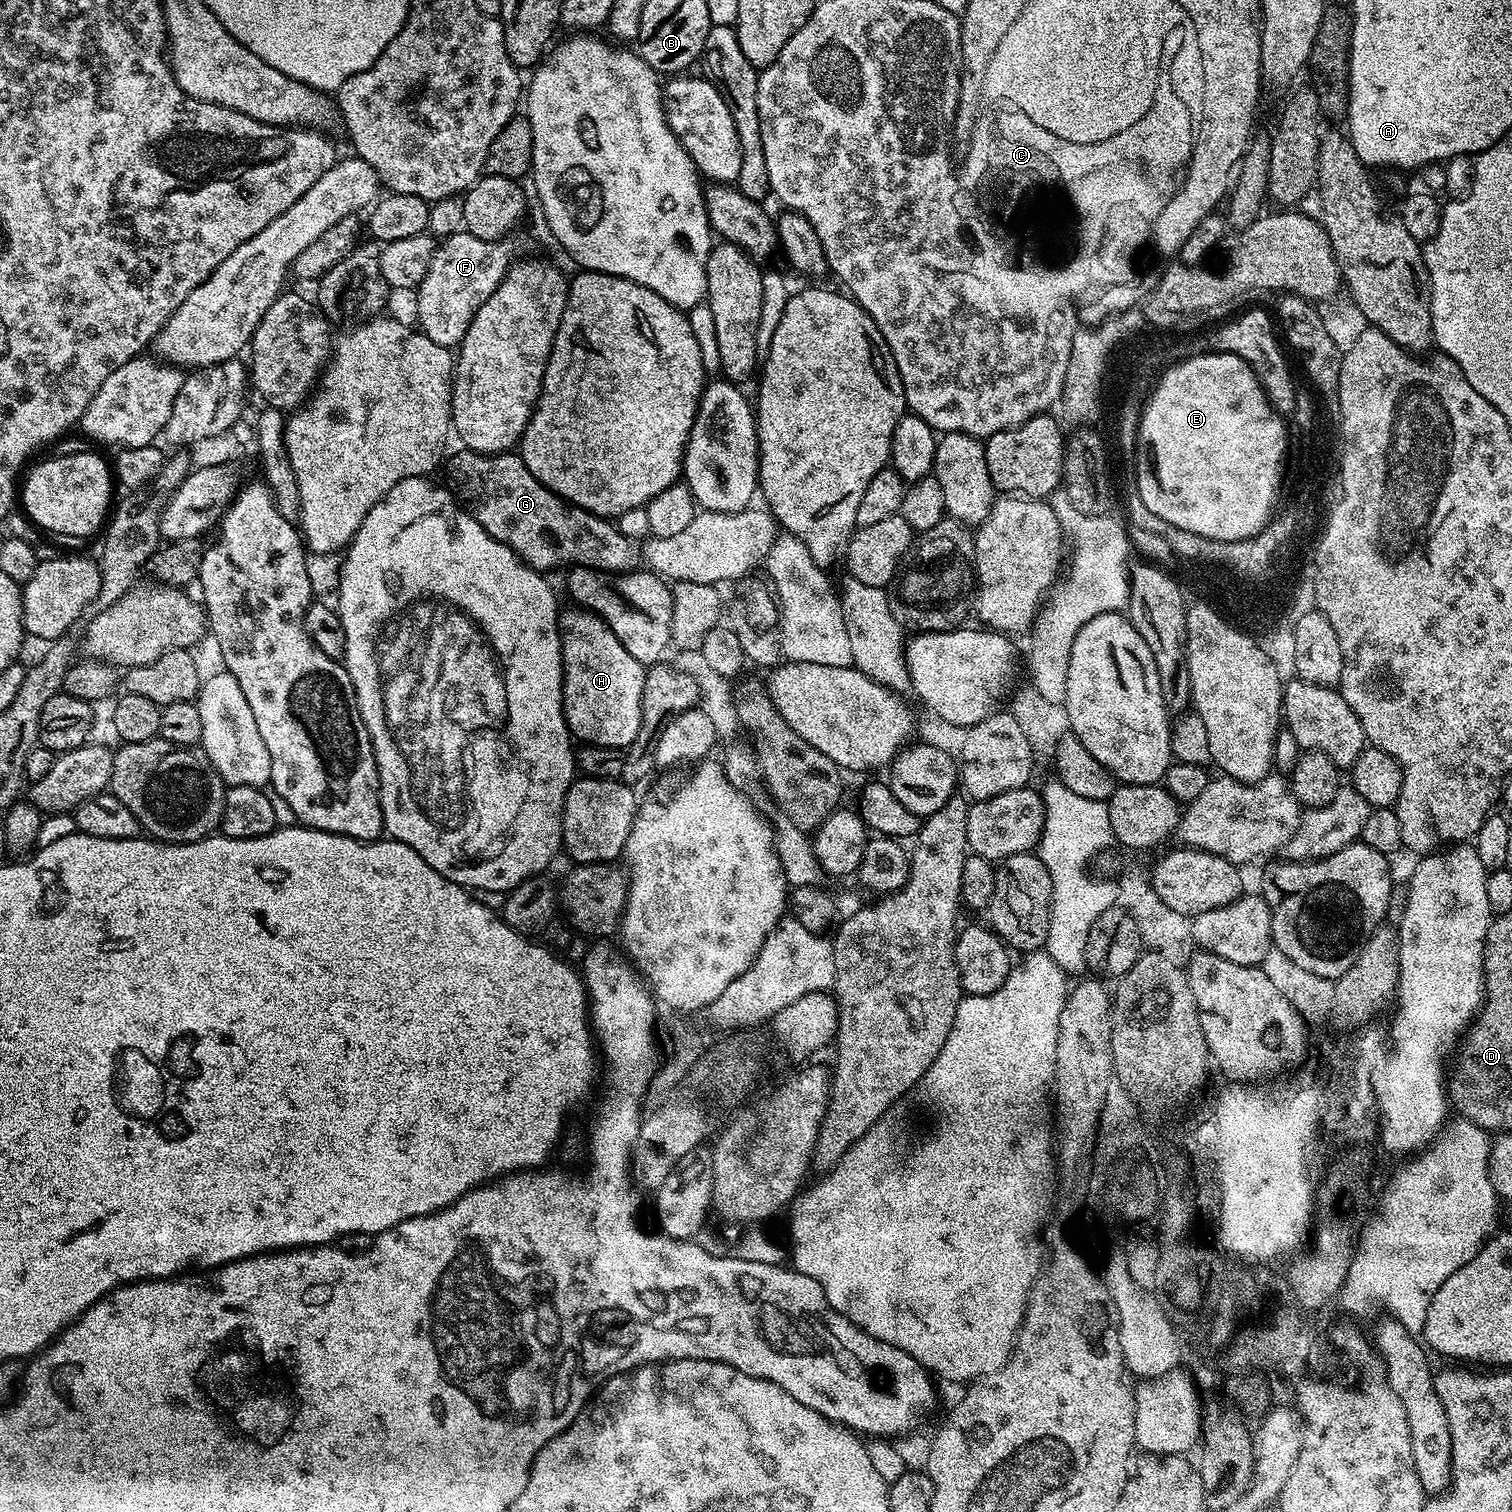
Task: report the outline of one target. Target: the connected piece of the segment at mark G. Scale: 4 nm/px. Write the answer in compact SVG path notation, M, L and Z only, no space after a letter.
M459 451L446 460L451 491L486 534L515 552L529 568L545 570L564 564L625 574L641 567L642 548L637 541L626 538L611 519L582 510L542 486L515 451L498 452L494 456Z

